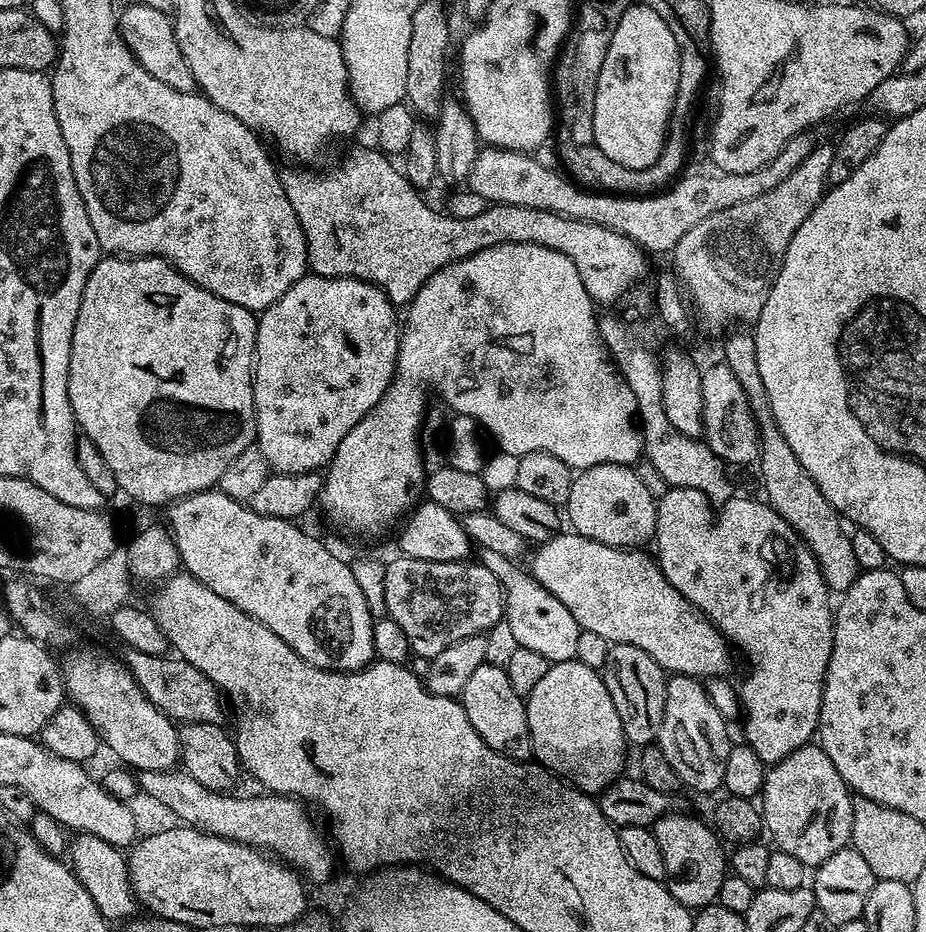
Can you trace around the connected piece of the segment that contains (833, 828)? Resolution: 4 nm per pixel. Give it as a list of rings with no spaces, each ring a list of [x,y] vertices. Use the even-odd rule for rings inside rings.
[[[815,743],[803,744],[795,748],[786,758],[771,765],[764,773],[764,790],[762,793],[762,824],[772,835],[771,843],[786,854],[794,854],[798,862],[806,866],[815,866],[826,862],[830,854],[849,847],[852,839],[852,797],[853,793],[842,782],[842,774],[834,770],[834,762]]]

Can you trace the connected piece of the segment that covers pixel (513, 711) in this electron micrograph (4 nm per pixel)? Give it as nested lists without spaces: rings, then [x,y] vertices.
[[[487,662],[478,666],[460,691],[458,699],[466,710],[466,718],[470,718],[470,726],[478,730],[478,738],[482,738],[490,750],[521,762],[533,759],[528,706],[525,697],[520,696],[514,686],[510,686],[510,678],[504,667]]]

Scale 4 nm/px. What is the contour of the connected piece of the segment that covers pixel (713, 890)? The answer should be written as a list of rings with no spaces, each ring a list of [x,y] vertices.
[[[670,810],[651,827],[662,849],[662,862],[666,862],[664,880],[668,885],[668,893],[690,910],[699,910],[708,904],[717,903],[726,875],[725,845],[719,835],[705,824],[696,816],[686,816],[682,812]]]

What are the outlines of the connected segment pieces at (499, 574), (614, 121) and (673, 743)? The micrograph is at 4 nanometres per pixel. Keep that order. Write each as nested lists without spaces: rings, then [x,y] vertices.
[[[486,547],[477,549],[476,556],[478,562],[486,566],[504,588],[505,620],[520,647],[537,651],[552,664],[575,659],[578,634],[582,629],[570,610],[567,610],[554,594],[550,594],[537,580],[533,579],[531,573],[525,569],[520,570],[515,561],[503,558],[502,554]]]
[[[633,2],[616,22],[609,50],[598,74],[594,97],[593,140],[606,158],[630,170],[649,168],[662,154],[670,131],[670,121],[676,107],[676,93],[680,90],[680,51],[670,26],[662,18],[660,9]]]
[[[672,674],[667,677],[667,682],[658,747],[687,787],[689,784],[696,792],[719,789],[726,774],[726,754],[730,754],[733,745],[733,741],[728,740],[729,725],[722,714],[714,710],[714,702],[710,702],[703,683],[697,677]]]

